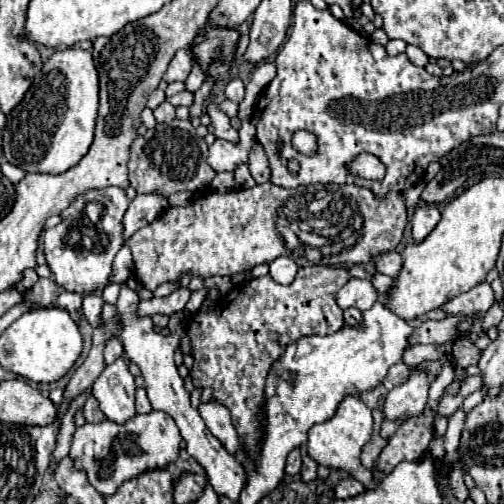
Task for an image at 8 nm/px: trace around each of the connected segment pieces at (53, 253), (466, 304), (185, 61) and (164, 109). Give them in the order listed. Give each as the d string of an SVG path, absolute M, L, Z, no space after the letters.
M121 187L89 189L79 195L63 213L61 223L43 231L43 251L57 285L65 291L91 293L109 283L113 257L123 245L121 219L129 207L129 199Z
M483 281L471 291L457 295L455 299L449 299L441 309L447 315L473 315L473 313L485 313L493 303L495 303L493 289L487 281Z
M181 49L181 51L175 53L175 57L173 57L173 61L169 63L169 69L167 69L167 73L163 75L163 79L165 79L167 83L185 81L187 75L189 75L189 71L191 71L191 67L193 67L193 59L191 59L189 51Z
M169 101L161 103L153 113L155 113L157 123L169 123L169 121L173 121L173 119L175 119L175 107L173 107Z

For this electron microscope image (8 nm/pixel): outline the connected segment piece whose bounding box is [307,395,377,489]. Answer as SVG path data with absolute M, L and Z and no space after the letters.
M345 397L337 409L337 413L319 423L313 425L309 429L309 441L307 441L307 453L311 455L311 459L315 459L319 465L325 467L333 467L333 469L341 469L347 471L353 479L357 479L359 483L363 483L367 489L375 489L377 481L375 477L371 477L371 473L361 465L359 455L363 445L369 441L371 437L371 429L373 429L373 417L371 417L371 409L359 399L359 397Z

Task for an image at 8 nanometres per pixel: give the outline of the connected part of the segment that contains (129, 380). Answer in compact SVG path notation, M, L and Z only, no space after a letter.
M125 357L105 367L93 385L93 397L113 423L125 423L135 417L135 377L129 373Z

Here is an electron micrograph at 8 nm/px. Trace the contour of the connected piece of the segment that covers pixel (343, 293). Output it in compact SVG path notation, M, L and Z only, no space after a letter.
M351 279L345 287L339 289L337 293L337 305L341 309L347 309L347 307L357 307L359 311L365 311L369 309L375 301L377 301L377 291L373 287L371 281L365 281L365 279Z

